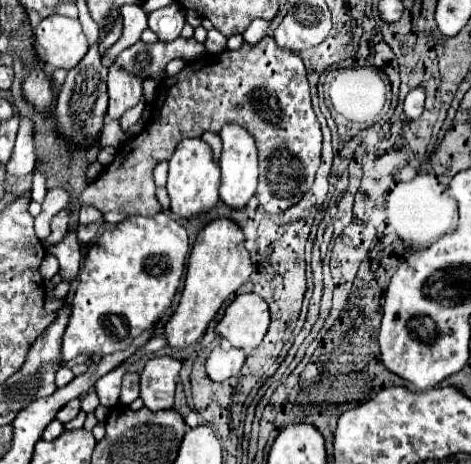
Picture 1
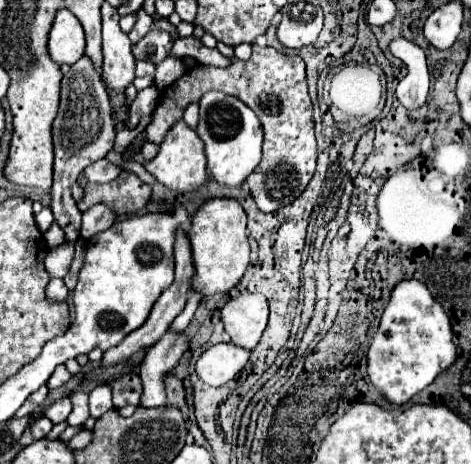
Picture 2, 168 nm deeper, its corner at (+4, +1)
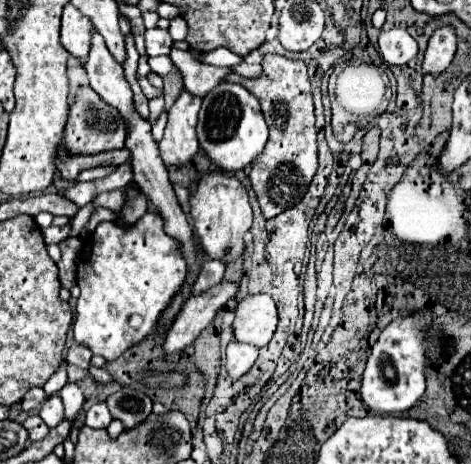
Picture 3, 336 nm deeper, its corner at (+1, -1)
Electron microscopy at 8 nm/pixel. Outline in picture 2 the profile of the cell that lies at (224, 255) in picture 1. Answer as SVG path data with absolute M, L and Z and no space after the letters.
M210 198L192 216L192 226L188 230L192 244L192 256L196 264L196 276L192 280L192 290L198 290L204 298L230 292L248 266L250 244L246 236L246 212L234 198Z

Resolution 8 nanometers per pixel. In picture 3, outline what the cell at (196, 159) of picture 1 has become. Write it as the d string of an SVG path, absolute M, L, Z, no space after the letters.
M183 90L169 110L169 122L165 128L165 136L159 142L161 160L167 166L183 168L193 162L199 142L195 134L197 124L197 112L201 106L201 98L191 96L187 90Z

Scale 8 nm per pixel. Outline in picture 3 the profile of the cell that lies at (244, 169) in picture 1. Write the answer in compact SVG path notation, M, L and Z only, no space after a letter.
M221 82L209 94L203 96L199 122L197 122L199 146L223 172L235 174L239 170L245 170L253 162L253 158L263 152L263 146L267 144L267 136L269 130L263 120L259 102L243 86Z

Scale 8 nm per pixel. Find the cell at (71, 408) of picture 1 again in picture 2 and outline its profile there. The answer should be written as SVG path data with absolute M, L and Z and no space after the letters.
M60 398L60 400L52 402L48 408L44 408L44 416L46 416L52 424L60 424L60 422L64 422L64 420L68 418L70 410L72 410L70 400L68 400L68 398Z

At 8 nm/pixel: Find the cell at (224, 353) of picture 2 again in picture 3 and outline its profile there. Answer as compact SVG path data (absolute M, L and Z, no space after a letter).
M237 340L227 346L227 374L231 380L239 380L251 370L257 360L257 348L251 344L241 344Z

